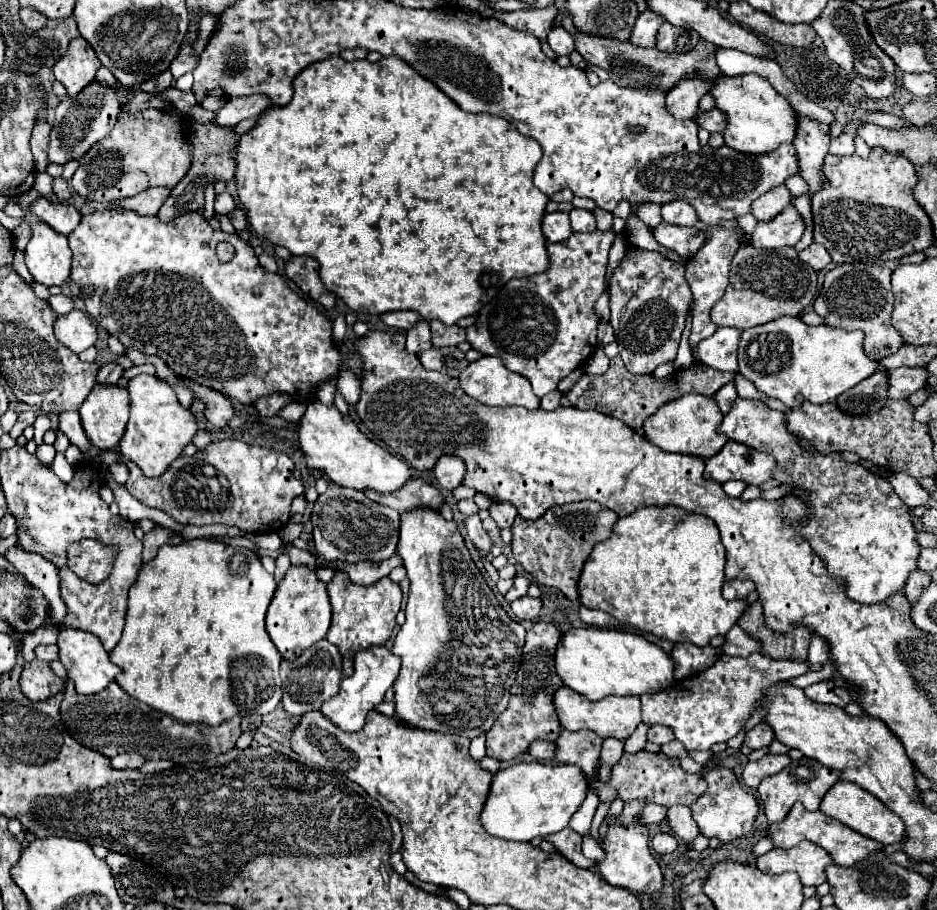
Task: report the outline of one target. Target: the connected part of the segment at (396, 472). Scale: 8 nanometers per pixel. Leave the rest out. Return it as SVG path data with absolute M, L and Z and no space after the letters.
M308 404L304 416L298 420L298 442L304 450L308 468L320 470L332 482L340 486L350 486L356 490L372 488L376 492L394 492L398 490L410 476L410 466L388 450L376 446L368 440L354 424L350 416L340 414L340 410L330 404Z

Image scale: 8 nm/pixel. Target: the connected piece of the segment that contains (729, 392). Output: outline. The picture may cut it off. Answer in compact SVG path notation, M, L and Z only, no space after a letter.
M734 382L722 386L722 388L718 390L718 394L714 394L714 400L716 400L716 404L720 406L722 414L726 414L726 412L730 410L730 406L732 406L732 402L734 402L736 398L738 398L738 394L736 394L736 386L734 386Z

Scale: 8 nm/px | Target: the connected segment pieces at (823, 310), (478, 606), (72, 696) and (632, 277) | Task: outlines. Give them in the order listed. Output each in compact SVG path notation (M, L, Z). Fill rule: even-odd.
M840 264L826 274L822 292L814 300L814 310L824 318L828 326L842 330L862 330L866 356L880 362L884 356L894 354L902 344L902 336L890 322L892 292L890 292L890 268L870 264Z
M418 506L402 514L398 554L408 570L410 596L406 604L406 622L400 626L392 646L392 652L402 658L402 670L394 682L394 716L404 724L422 730L438 730L466 738L486 734L498 714L508 706L526 630L520 622L508 618L506 610L500 606L484 576L472 562L456 522L444 520L438 510Z
M66 680L66 696L60 706L60 716L68 734L76 742L108 758L136 750L146 760L172 760L178 764L204 762L216 758L222 752L232 750L236 746L238 736L242 734L240 714L214 728L206 724L184 724L174 716L158 712L148 704L142 704L136 698L128 696L116 682L112 682L106 690L98 694L82 696L74 690L74 682Z
M630 248L610 280L610 324L616 334L620 358L632 374L652 374L656 366L672 362L686 324L692 292L684 278L684 264L660 252Z

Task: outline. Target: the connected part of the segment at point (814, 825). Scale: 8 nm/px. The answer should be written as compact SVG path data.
M800 802L788 812L788 816L786 816L780 824L770 824L766 836L772 840L774 848L792 848L792 846L796 846L796 844L808 840L808 842L812 842L812 844L824 848L824 850L832 856L834 864L836 864L836 866L844 866L844 868L846 868L846 866L854 866L858 860L864 860L870 852L882 848L882 844L872 842L870 838L866 838L866 836L862 836L862 834L850 830L850 828L844 826L842 822L828 818L828 816L822 814L820 810L808 812Z

